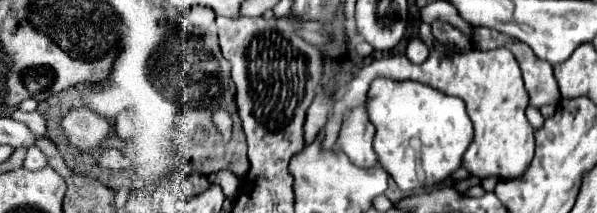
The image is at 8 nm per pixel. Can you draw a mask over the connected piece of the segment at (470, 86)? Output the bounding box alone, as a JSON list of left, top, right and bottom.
[326,25,534,179]

